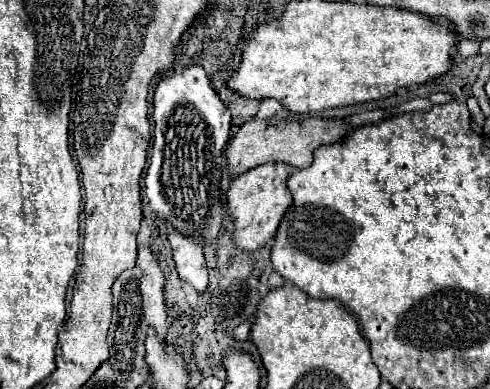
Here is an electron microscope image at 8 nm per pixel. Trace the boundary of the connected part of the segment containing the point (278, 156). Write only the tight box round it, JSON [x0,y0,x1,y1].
[225,117,351,177]

